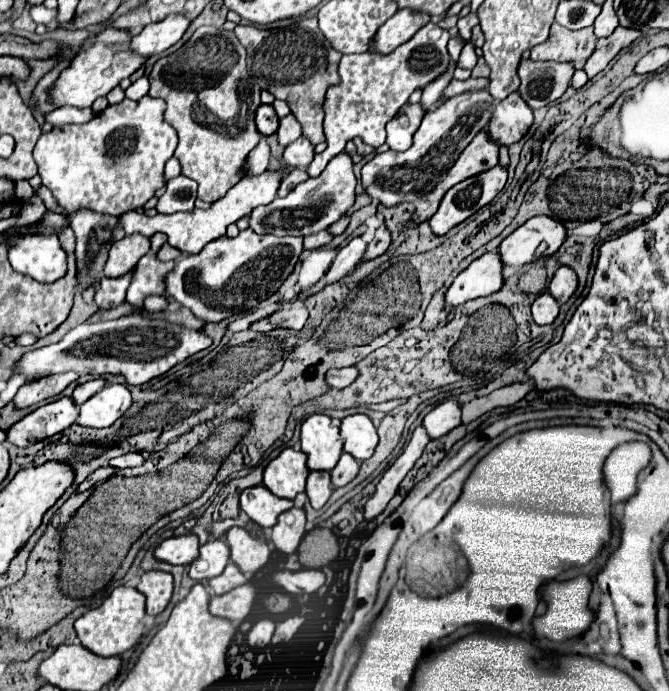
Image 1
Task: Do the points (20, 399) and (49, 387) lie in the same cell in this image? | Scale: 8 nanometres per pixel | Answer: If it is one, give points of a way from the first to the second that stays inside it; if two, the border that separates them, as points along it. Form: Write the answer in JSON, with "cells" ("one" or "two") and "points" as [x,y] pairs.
{"cells":"one","points":[[34,391]]}

